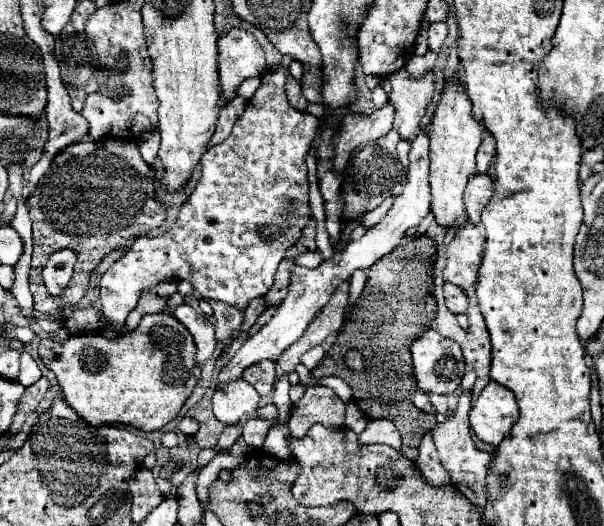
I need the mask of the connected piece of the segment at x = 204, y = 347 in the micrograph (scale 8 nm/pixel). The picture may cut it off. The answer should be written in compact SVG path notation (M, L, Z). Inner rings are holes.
M179 305L173 315L193 335L195 345L197 345L197 365L203 367L205 361L211 359L213 357L213 351L215 351L215 331L211 327L211 321L203 313L197 313L189 305Z

